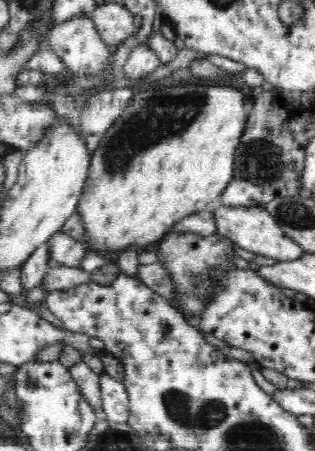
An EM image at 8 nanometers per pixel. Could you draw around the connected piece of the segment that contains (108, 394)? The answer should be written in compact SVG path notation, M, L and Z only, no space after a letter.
M103 372L99 376L101 398L103 398L103 417L119 423L126 423L130 418L130 401L125 385Z

